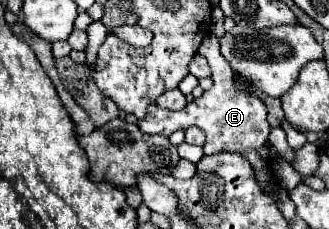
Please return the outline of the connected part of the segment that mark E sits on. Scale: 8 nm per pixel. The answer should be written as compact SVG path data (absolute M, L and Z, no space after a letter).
M206 35L202 45L198 47L198 53L202 53L202 57L206 57L206 61L212 67L212 87L208 91L204 91L202 97L194 99L190 105L186 105L186 109L182 109L178 113L166 111L166 109L158 107L156 103L150 103L148 109L146 109L146 117L142 121L138 121L138 127L140 127L142 133L166 135L168 137L178 127L186 129L190 125L196 125L206 135L206 143L204 143L204 153L206 155L214 155L214 153L222 153L222 151L242 153L252 163L252 167L256 171L256 179L260 181L262 191L266 191L266 183L276 181L272 171L268 169L270 167L268 161L264 161L258 155L258 149L268 143L268 133L270 133L270 125L266 121L266 105L256 95L244 95L242 91L238 91L234 87L232 67L222 57L220 43L218 43L216 35Z

